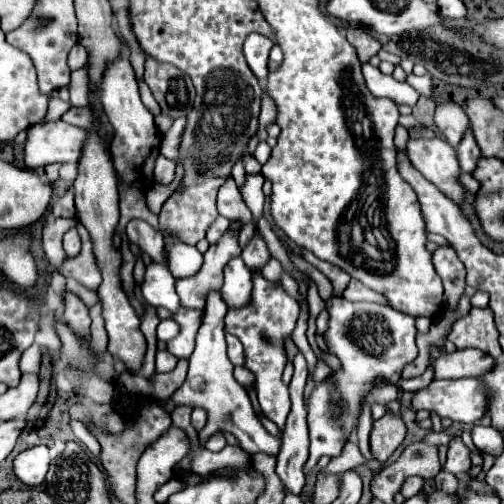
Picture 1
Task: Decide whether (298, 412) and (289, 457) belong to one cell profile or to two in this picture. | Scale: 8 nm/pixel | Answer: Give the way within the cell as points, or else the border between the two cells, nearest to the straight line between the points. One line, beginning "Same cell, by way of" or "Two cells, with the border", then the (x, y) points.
Same cell, by way of (297, 439)

